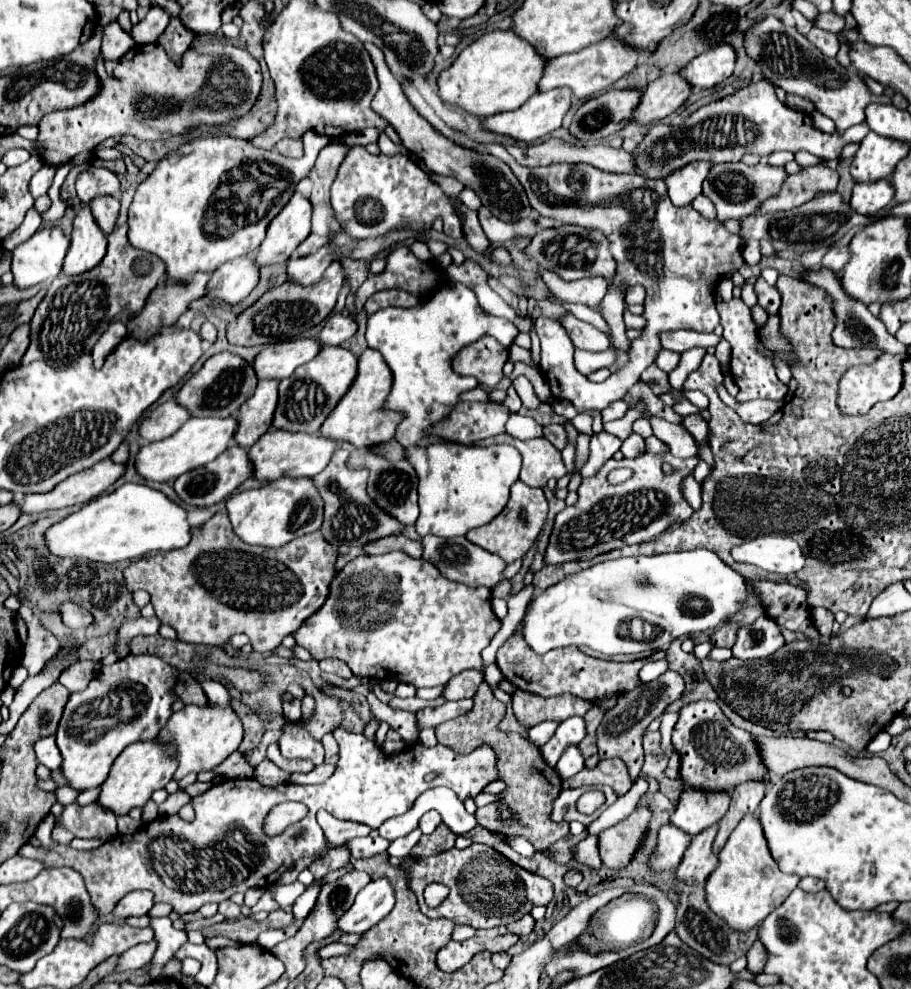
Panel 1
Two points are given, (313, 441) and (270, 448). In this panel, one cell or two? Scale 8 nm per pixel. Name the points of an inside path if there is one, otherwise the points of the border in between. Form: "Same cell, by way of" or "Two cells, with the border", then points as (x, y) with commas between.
Same cell, by way of (291, 439)

